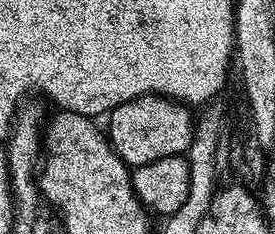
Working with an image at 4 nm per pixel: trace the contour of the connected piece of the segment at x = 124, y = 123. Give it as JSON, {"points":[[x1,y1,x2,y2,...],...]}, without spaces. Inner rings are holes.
{"points":[[161,95,137,97,108,114,110,145,128,166,156,163,161,157,176,157,187,152,194,141,196,117,185,104]]}

